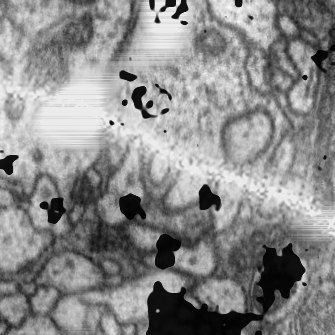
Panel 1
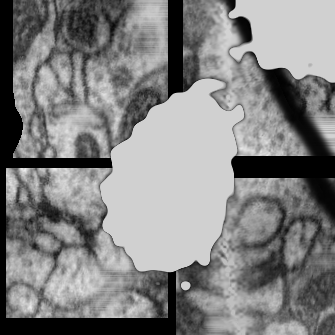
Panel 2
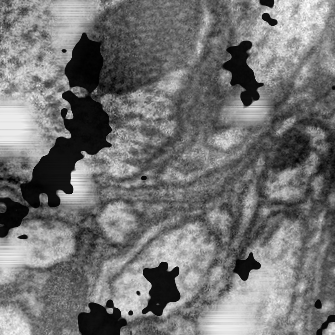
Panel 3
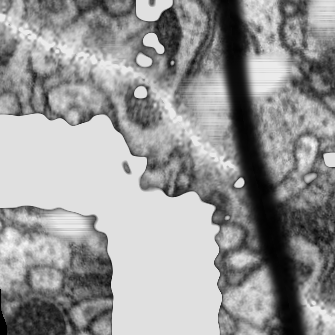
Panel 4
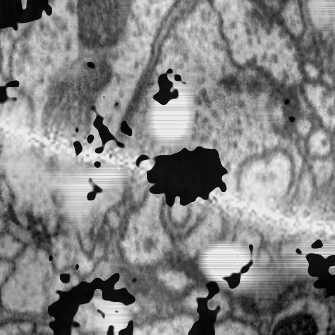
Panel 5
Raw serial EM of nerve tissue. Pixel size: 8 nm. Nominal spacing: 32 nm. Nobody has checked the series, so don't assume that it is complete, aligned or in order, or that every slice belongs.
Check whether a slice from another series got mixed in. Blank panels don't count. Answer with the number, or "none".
3

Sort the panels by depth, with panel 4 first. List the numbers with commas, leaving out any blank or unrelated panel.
4, 2, 1, 5

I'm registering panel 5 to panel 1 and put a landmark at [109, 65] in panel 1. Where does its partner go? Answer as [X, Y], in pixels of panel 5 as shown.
[129, 106]

